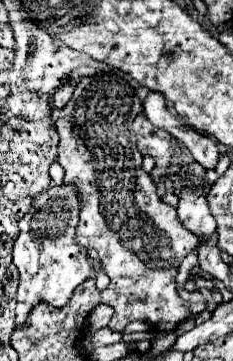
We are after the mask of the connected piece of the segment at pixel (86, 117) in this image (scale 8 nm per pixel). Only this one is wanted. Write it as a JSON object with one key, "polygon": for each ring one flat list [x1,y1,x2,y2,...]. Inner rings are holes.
{"polygon":[[100,73,82,77,72,93,72,99,56,115,54,125,60,135,58,163,66,171,64,183,76,185,84,201,76,227,76,241,86,249,98,251,106,275,110,277,110,285,102,291,102,303,114,307,114,317,108,327,122,333,128,323,144,321,158,333,172,333,190,315,190,309,176,291,176,267,172,261,180,263,186,257,180,249,194,249,194,235,178,221,176,209,166,205,156,195,156,185,150,175,142,171,142,155,136,149,136,137,132,131,132,121,140,111,140,97,120,75]]}

